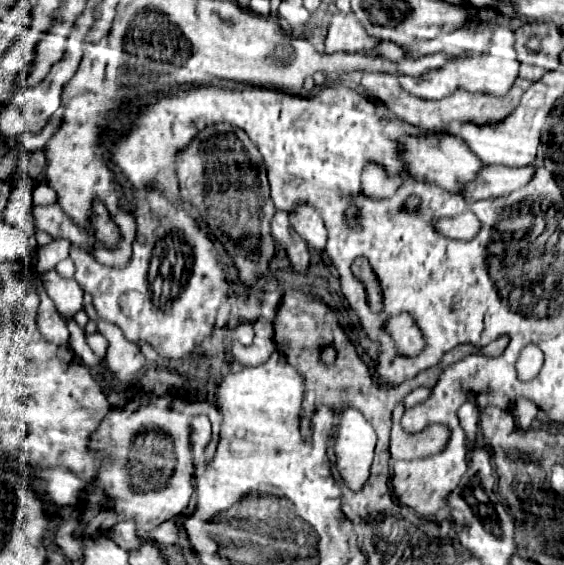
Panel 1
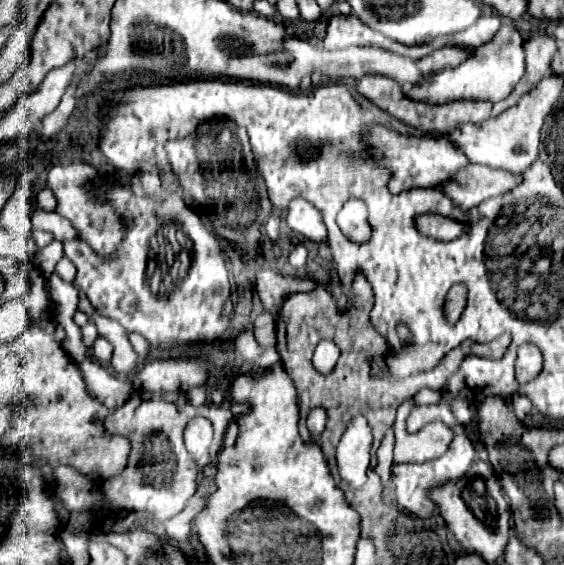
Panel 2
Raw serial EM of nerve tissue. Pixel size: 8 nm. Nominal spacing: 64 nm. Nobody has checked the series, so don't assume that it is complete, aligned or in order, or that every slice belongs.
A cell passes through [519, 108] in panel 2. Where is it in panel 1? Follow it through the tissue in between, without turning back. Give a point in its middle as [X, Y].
[513, 143]

